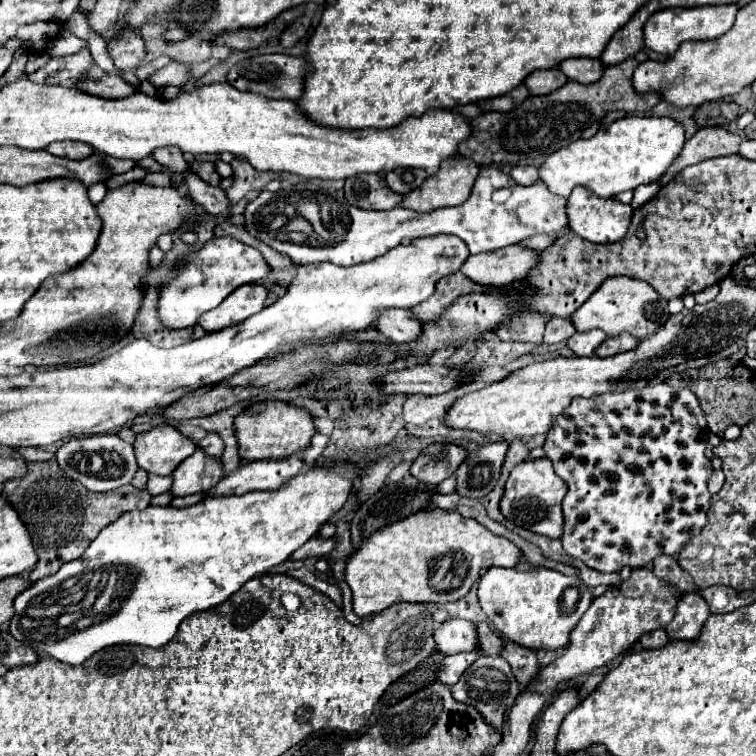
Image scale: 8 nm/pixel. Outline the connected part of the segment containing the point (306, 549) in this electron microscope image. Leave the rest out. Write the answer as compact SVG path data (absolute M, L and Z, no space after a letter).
M314 537L312 541L308 541L308 545L302 545L294 555L292 555L292 561L302 561L302 559L308 559L308 557L322 557L322 555L328 555L334 547L334 539L318 539Z

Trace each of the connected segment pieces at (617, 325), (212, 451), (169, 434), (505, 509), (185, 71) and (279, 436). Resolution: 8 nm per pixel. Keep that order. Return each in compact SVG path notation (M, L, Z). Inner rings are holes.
M608 277L590 297L588 301L572 315L572 323L576 331L592 331L592 329L602 329L608 337L620 335L622 331L644 339L652 333L656 333L664 323L668 321L670 311L668 311L668 301L662 299L652 285L632 279L632 277Z
M208 433L208 435L200 441L198 447L204 449L204 453L208 453L208 455L212 455L212 457L220 457L222 451L224 451L224 443L222 443L220 435L216 435L216 433Z
M158 425L136 435L134 453L140 469L152 475L172 475L172 471L192 453L196 443L172 425Z
M548 457L532 461L528 459L512 469L504 489L504 497L500 501L500 511L508 521L512 521L518 527L534 531L538 535L560 539L564 533L562 499L566 495L566 487L568 485L564 485L564 481L554 473L552 461L548 461Z
M170 63L168 67L156 71L152 77L148 77L148 81L156 87L156 89L164 89L168 85L184 85L190 77L190 67L186 63Z
M266 401L256 403L244 413L240 413L234 421L236 439L238 439L238 455L244 461L258 461L258 459L280 459L302 453L308 445L314 431L312 417L290 403L282 401Z

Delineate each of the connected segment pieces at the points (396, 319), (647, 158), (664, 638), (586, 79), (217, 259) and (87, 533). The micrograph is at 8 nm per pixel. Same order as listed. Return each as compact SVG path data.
M384 309L374 325L392 343L408 343L420 335L420 323L408 309Z
M622 117L598 129L590 139L574 141L572 145L552 153L540 165L540 181L550 193L568 197L578 185L598 197L614 197L622 191L636 189L644 183L658 181L684 147L684 129L668 117Z
M656 629L652 633L644 633L644 637L640 637L640 643L644 649L660 649L668 643L668 635L664 629Z
M576 57L576 59L566 59L558 65L558 69L570 79L570 81L580 81L588 85L590 81L598 81L602 77L604 65L598 59L590 57Z
M214 237L200 251L186 255L184 261L186 263L174 273L174 279L166 281L158 301L160 319L172 329L194 327L202 313L218 307L234 289L246 283L264 281L270 275L270 265L262 253L234 237Z
M56 459L42 463L28 463L28 473L20 481L6 481L4 493L6 499L12 503L12 507L18 511L20 519L26 523L34 541L34 549L38 553L38 563L28 575L32 583L42 577L54 575L64 563L78 559L104 527L120 519L124 511L136 509L136 503L138 509L146 509L152 499L150 493L136 489L134 485L124 485L108 493L92 493L76 481L74 485L70 485L66 475L60 471Z

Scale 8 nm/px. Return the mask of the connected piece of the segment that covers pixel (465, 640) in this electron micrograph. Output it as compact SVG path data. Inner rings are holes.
M448 619L434 631L436 647L444 655L454 653L480 653L480 643L476 637L476 623L464 619Z

